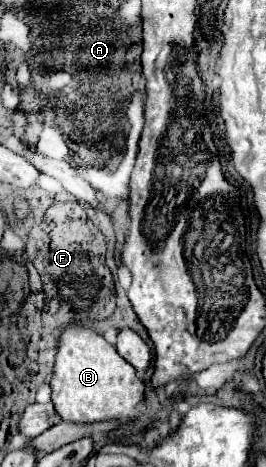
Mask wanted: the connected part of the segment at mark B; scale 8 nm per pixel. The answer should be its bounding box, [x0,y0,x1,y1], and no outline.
[49,323,151,423]

